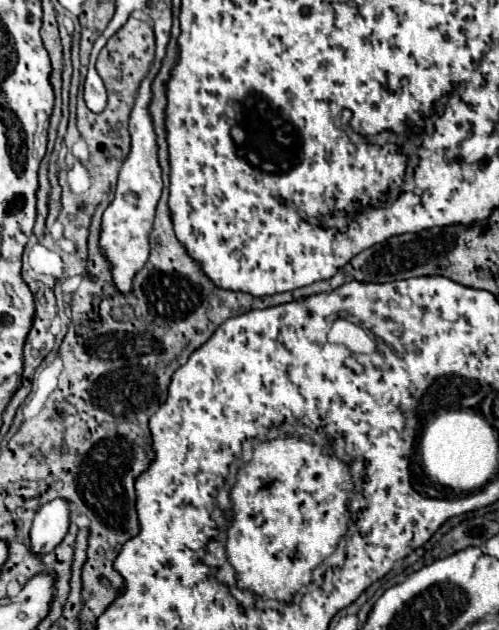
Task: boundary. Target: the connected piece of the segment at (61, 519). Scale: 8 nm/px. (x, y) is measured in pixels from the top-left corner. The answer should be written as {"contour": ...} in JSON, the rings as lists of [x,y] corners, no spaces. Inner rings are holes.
{"contour":[[[56,498],[44,504],[36,516],[30,530],[30,550],[38,556],[52,552],[68,532],[70,524],[70,504]]]}

